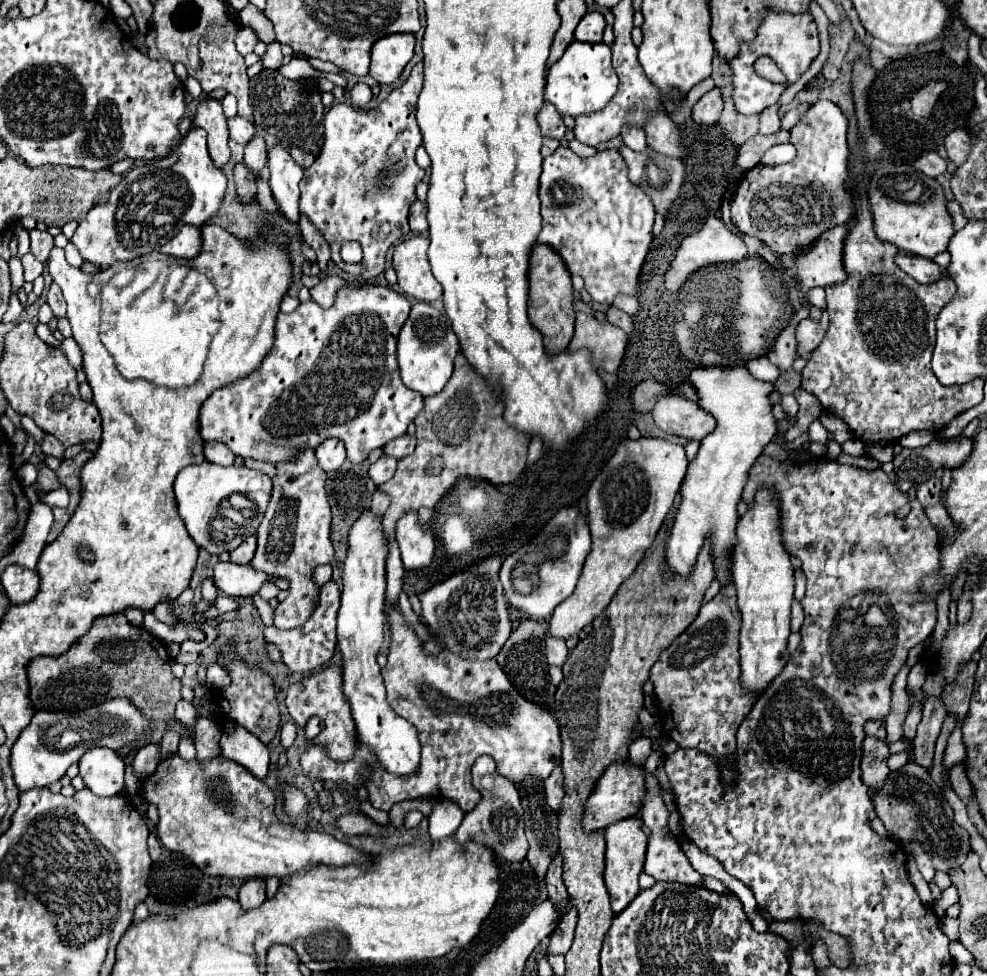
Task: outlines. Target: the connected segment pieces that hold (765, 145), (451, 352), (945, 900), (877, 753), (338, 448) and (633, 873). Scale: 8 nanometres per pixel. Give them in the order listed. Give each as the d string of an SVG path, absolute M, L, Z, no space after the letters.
M780 131L776 135L756 135L752 139L748 139L740 153L738 153L738 167L742 169L750 169L754 165L760 163L762 155L766 149L770 149L772 145L778 145L778 143L784 143L790 139L790 133L788 131Z
M422 301L416 303L398 335L398 367L404 385L412 391L418 391L424 397L432 397L440 393L452 375L452 367L458 351L460 351L458 339L454 339L446 315L428 303Z
M950 885L948 889L944 889L944 891L942 891L942 899L940 899L938 907L936 907L936 913L938 913L938 917L944 917L946 909L948 909L952 903L956 903L956 901L958 901L956 887L954 887L954 885Z
M866 735L862 751L862 779L868 787L876 787L884 781L884 777L890 772L888 757L890 753L886 741L878 741Z
M328 439L326 443L322 443L316 449L316 459L326 473L328 471L338 471L342 467L342 463L346 461L344 443L338 441L338 439Z
M638 815L628 817L628 819L620 819L612 825L608 825L608 829L606 829L606 871L604 871L604 879L606 879L610 899L612 899L612 911L614 913L620 913L640 891L638 875L644 869L646 847L648 847L648 837L642 831L642 821L640 821Z

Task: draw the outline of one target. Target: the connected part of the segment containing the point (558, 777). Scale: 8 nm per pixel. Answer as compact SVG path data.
M556 767L554 775L550 775L550 779L544 781L544 789L546 789L546 805L556 815L560 815L560 803L564 799L564 775L560 767Z

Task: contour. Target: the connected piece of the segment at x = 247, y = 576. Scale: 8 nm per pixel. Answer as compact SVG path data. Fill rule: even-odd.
M218 561L214 565L214 575L212 575L216 587L228 595L228 597L246 597L246 595L256 595L260 585L270 579L270 575L254 571L250 565L236 565L236 563L222 563Z

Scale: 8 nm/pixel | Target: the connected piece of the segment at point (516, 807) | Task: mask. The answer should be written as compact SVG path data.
M486 755L474 763L472 781L474 781L474 787L482 793L482 801L478 803L478 807L474 807L474 811L464 815L462 825L454 833L456 843L464 845L464 843L472 841L478 845L486 845L500 859L506 859L508 863L522 861L528 851L528 841L524 837L524 809L520 803L518 789L514 787L514 783L510 783L508 779L502 779L496 773L494 759L490 759Z

